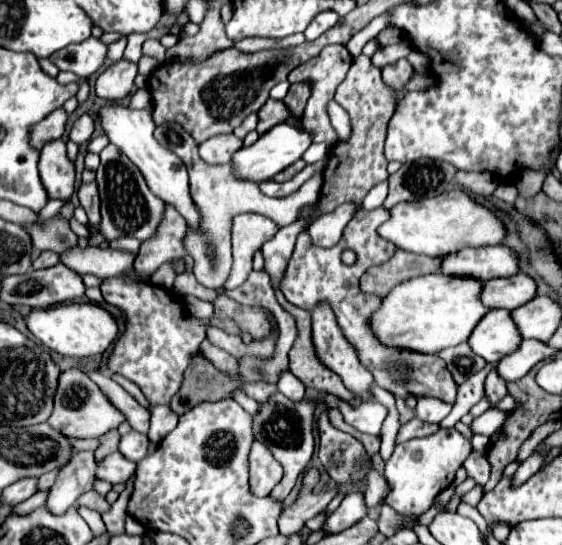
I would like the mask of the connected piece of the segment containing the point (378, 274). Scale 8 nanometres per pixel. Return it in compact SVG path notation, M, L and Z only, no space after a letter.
M396 251L386 263L370 267L360 279L360 291L366 295L388 295L398 283L426 273L438 273L442 259L406 251Z

